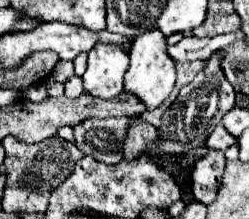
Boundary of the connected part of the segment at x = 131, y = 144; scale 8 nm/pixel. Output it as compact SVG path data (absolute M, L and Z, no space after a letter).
M140 116L130 118L130 132L124 140L124 158L136 158L140 152L146 152L146 146L158 138L158 130L144 122Z

